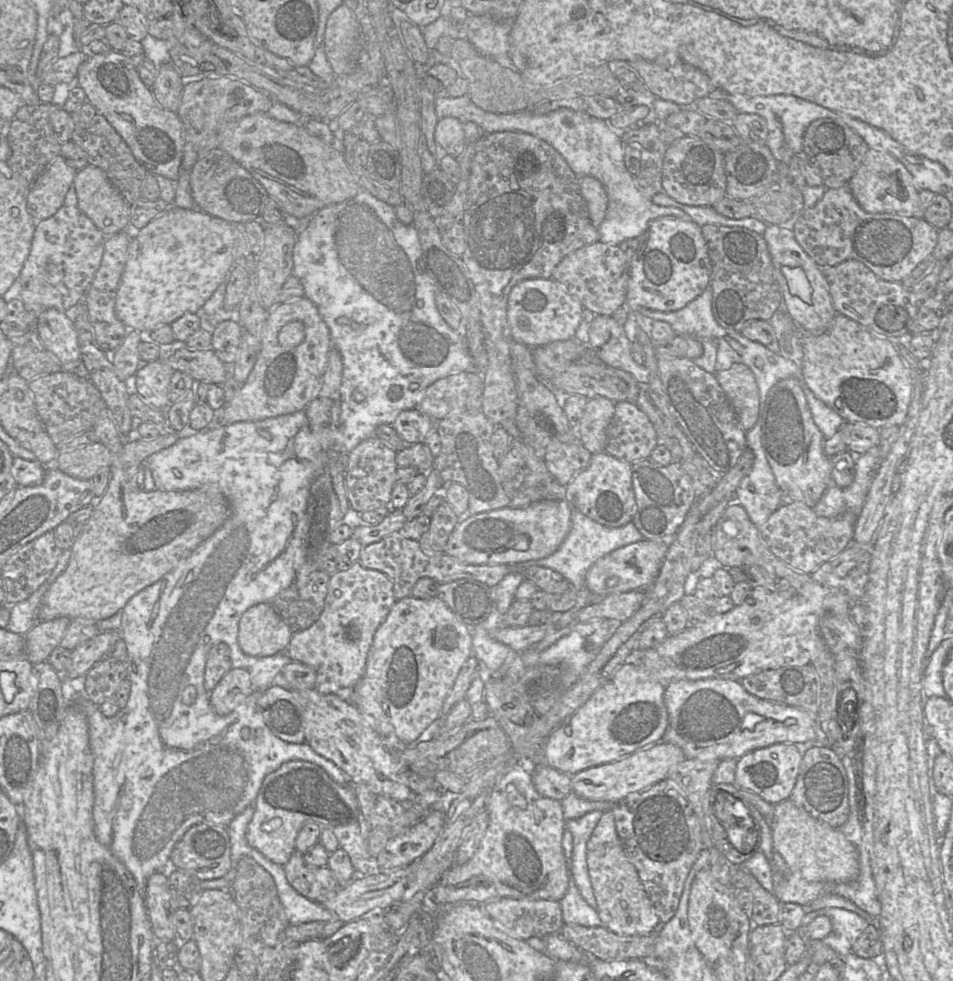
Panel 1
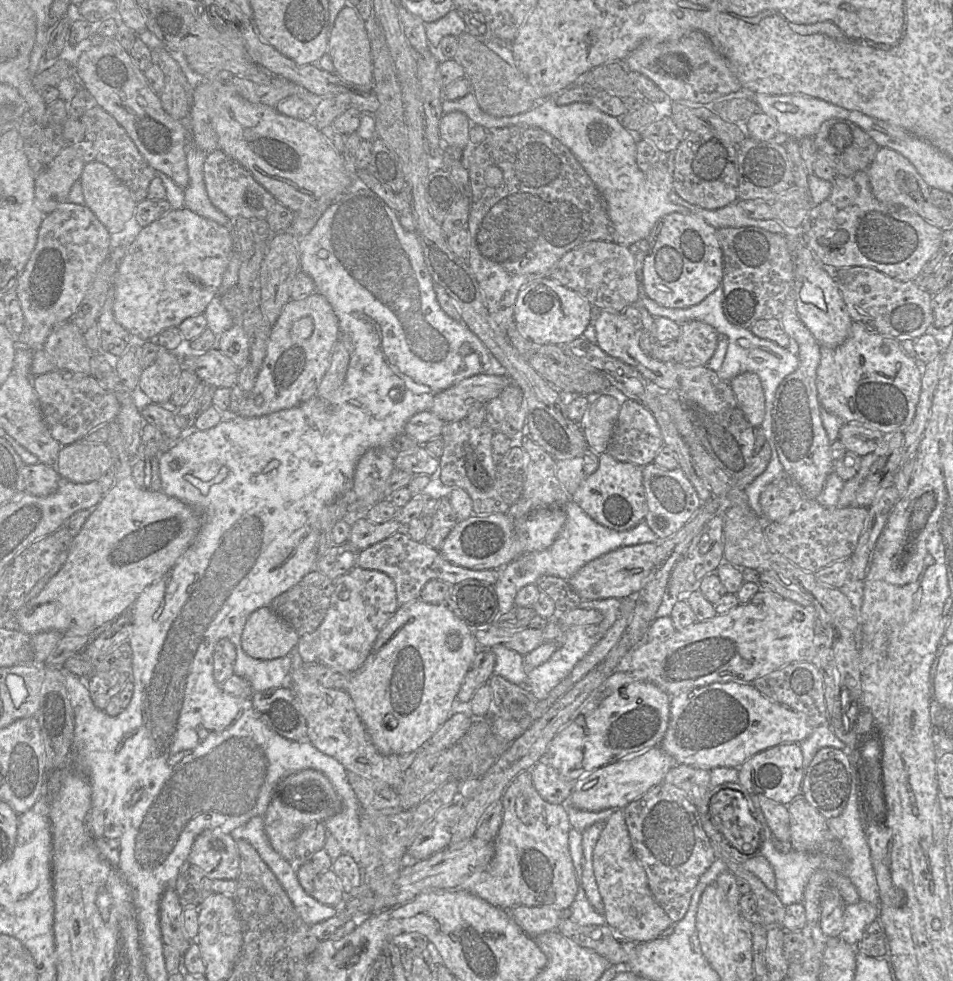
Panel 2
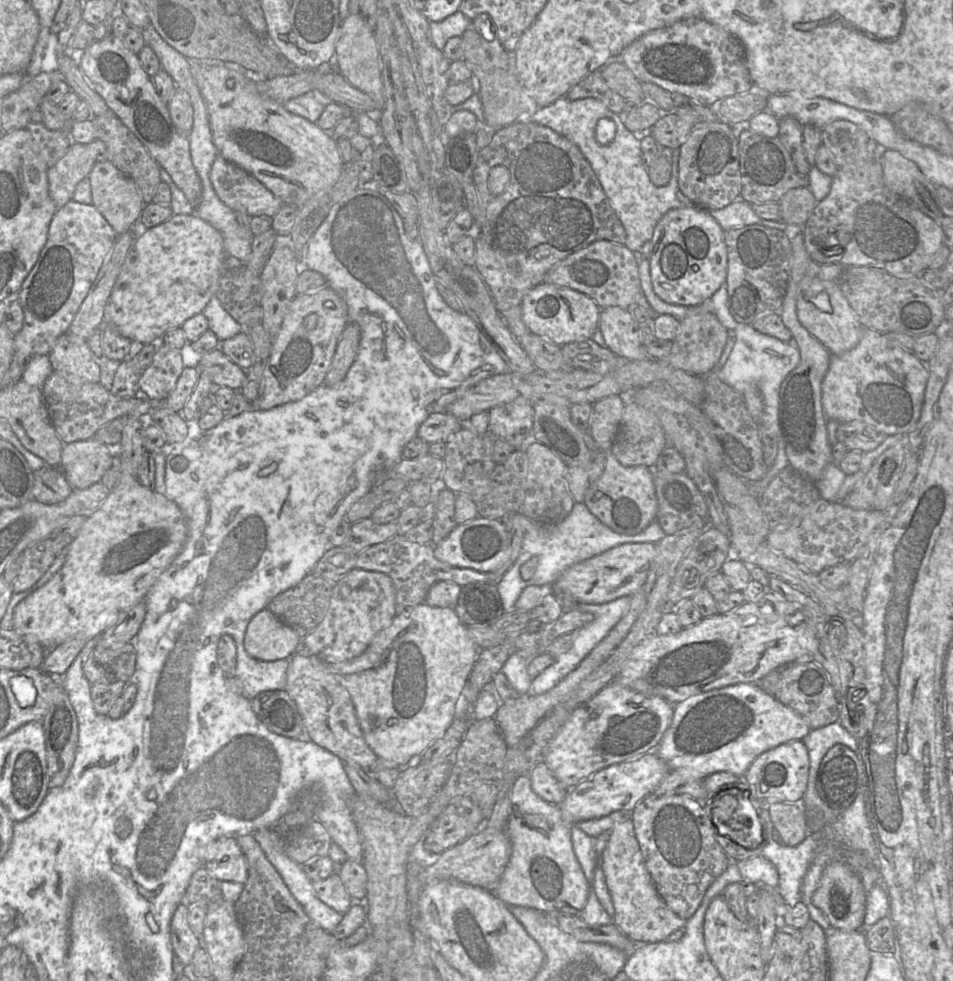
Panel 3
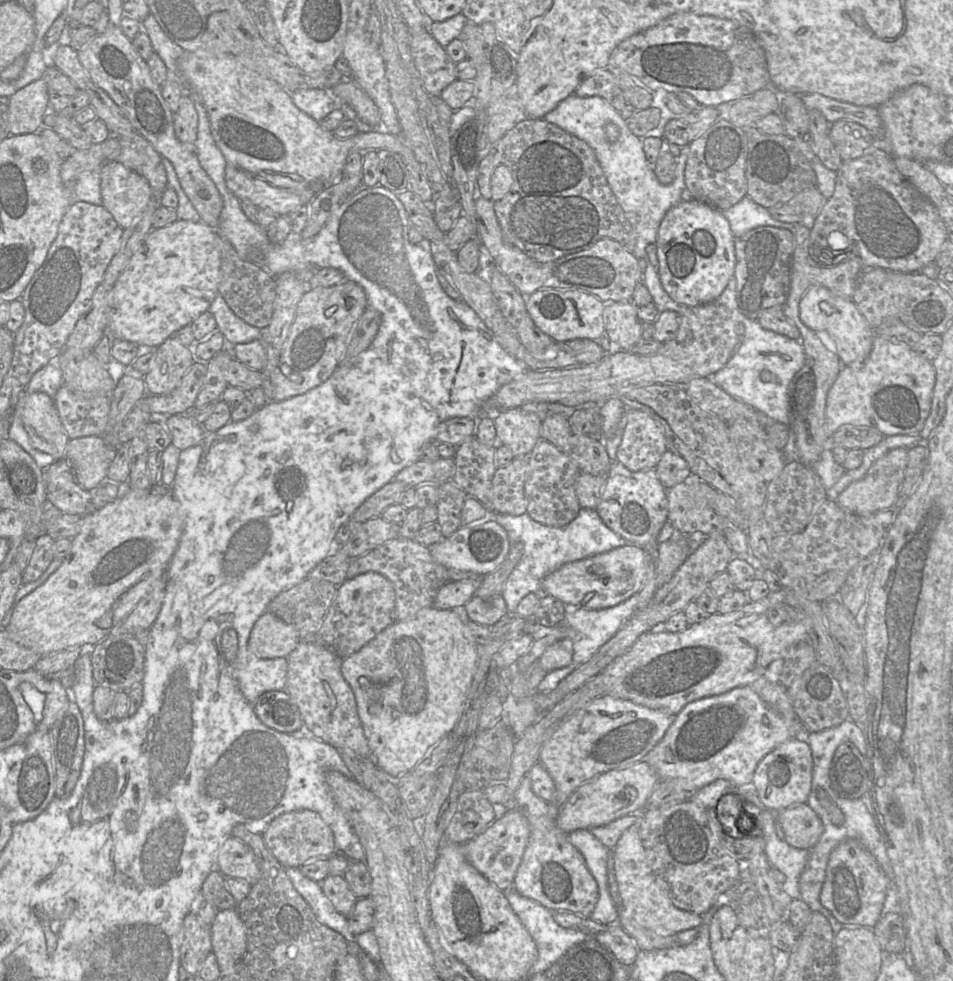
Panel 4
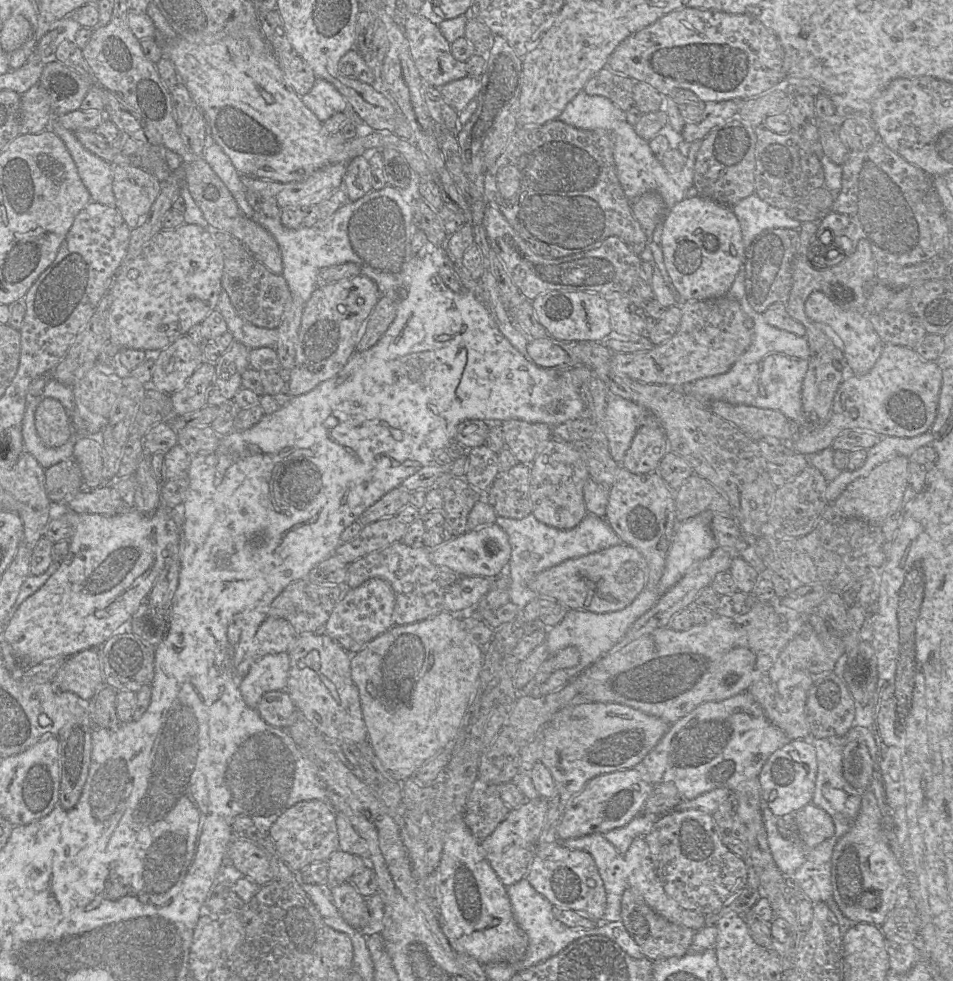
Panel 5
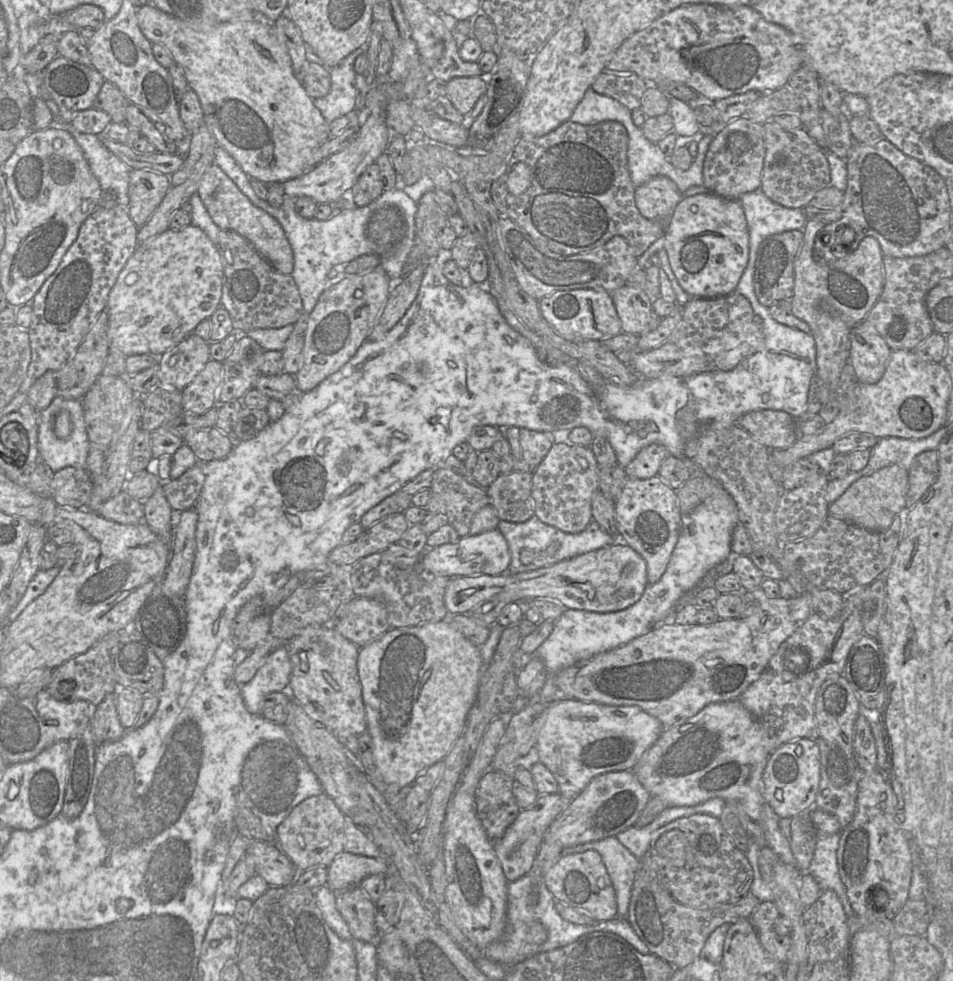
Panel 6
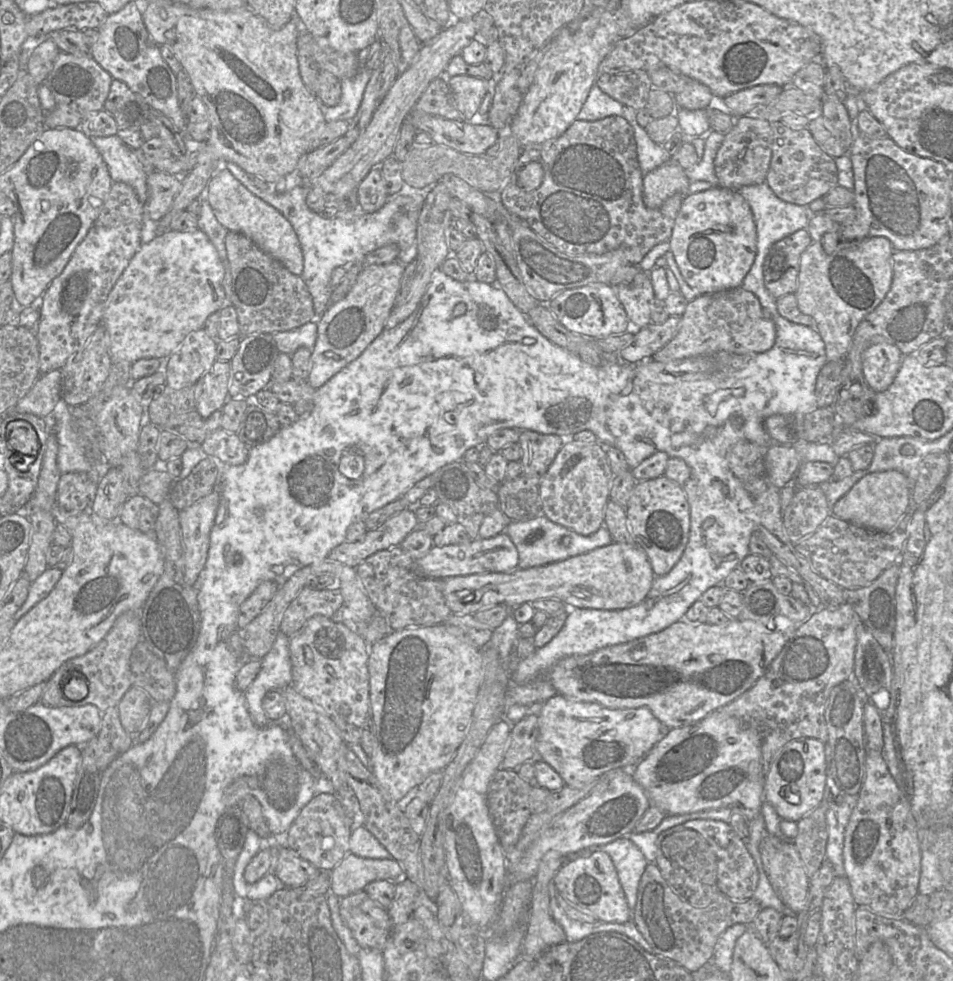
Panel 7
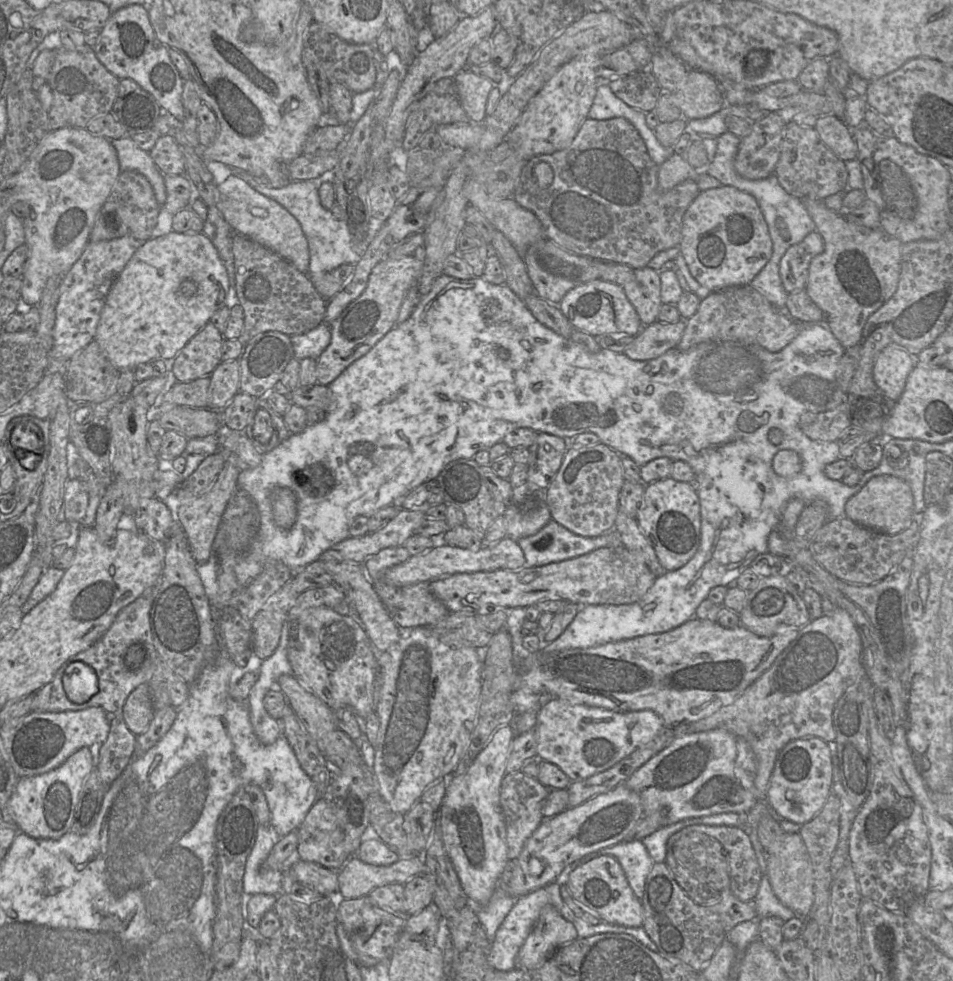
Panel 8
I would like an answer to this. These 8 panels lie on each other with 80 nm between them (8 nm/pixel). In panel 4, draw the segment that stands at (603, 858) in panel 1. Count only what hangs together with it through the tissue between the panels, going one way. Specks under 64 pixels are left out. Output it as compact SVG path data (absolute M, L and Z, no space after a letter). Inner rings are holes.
M638 823L623 832L615 848L611 850L615 877L624 909L629 910L635 920L661 936L675 935L681 931L698 928L702 916L677 908L669 894L650 869L641 843Z

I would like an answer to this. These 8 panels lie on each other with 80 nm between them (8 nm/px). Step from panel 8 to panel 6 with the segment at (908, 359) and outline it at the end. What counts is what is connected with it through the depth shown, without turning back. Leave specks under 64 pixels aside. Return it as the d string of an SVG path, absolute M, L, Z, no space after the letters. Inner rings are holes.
M861 322L850 334L849 362L859 382L874 384L883 376L891 348L885 339L869 324Z

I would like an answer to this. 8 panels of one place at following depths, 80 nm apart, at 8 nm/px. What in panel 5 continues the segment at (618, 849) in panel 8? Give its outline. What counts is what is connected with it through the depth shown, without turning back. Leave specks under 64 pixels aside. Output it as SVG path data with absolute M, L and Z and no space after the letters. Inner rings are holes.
M594 833L561 842L569 849L588 852L597 865L607 895L606 909L598 923L621 920L621 899L628 887L624 856L603 834Z

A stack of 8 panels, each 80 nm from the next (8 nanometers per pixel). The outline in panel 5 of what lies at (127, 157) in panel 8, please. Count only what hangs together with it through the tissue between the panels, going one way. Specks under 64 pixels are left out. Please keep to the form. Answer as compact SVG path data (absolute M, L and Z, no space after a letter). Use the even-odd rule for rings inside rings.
M52 119L51 127L52 131L63 140L92 201L115 207L113 194L114 165L84 148L74 133L64 128L56 119Z

